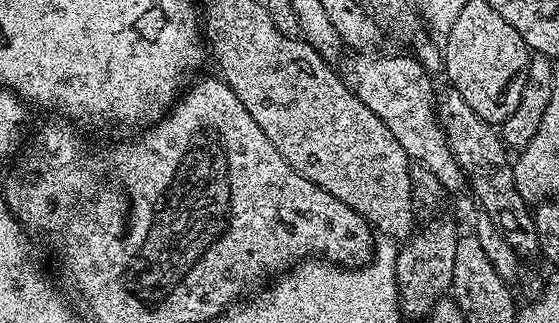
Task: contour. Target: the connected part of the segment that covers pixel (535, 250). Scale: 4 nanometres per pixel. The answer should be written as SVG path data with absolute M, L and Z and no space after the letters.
M449 84L435 85L434 111L438 113L438 123L446 134L446 143L450 145L452 156L466 176L469 193L474 193L482 205L481 211L496 224L519 259L536 256L539 253L539 237L534 217L528 203L516 189L512 158L499 131L476 116L476 112L468 108L468 100L464 100L464 96L460 96L460 92L456 92L456 88Z

